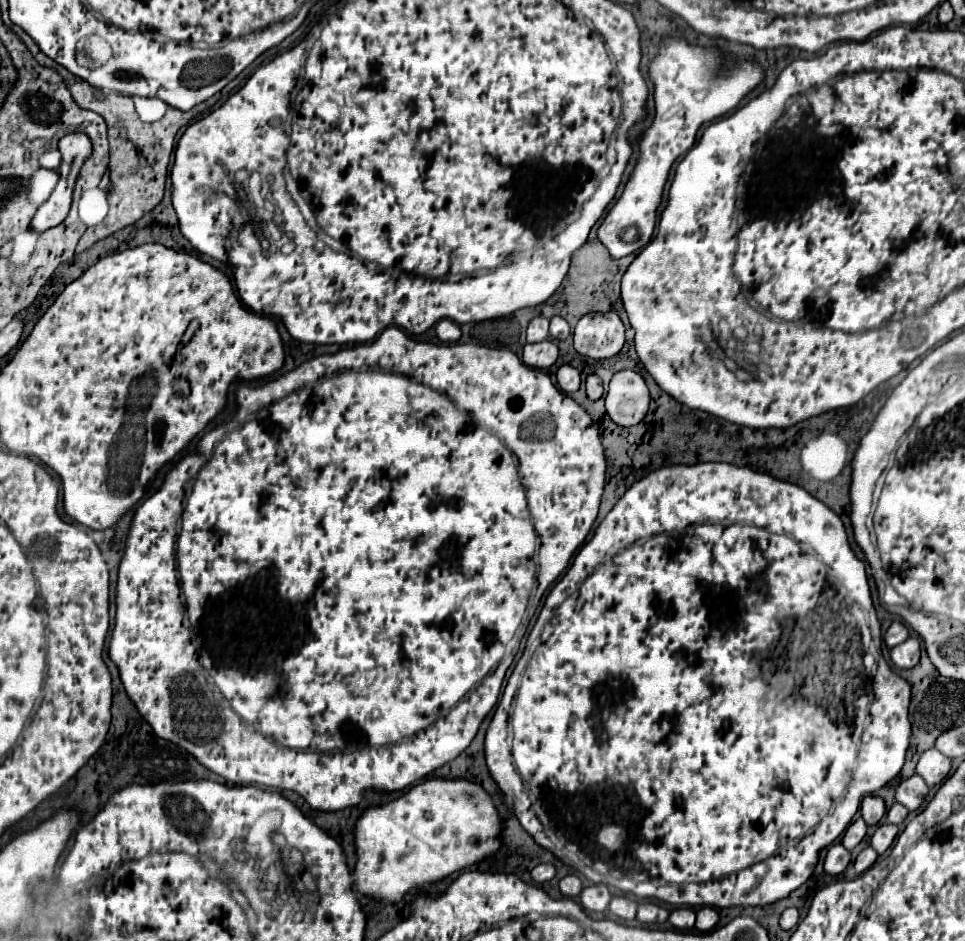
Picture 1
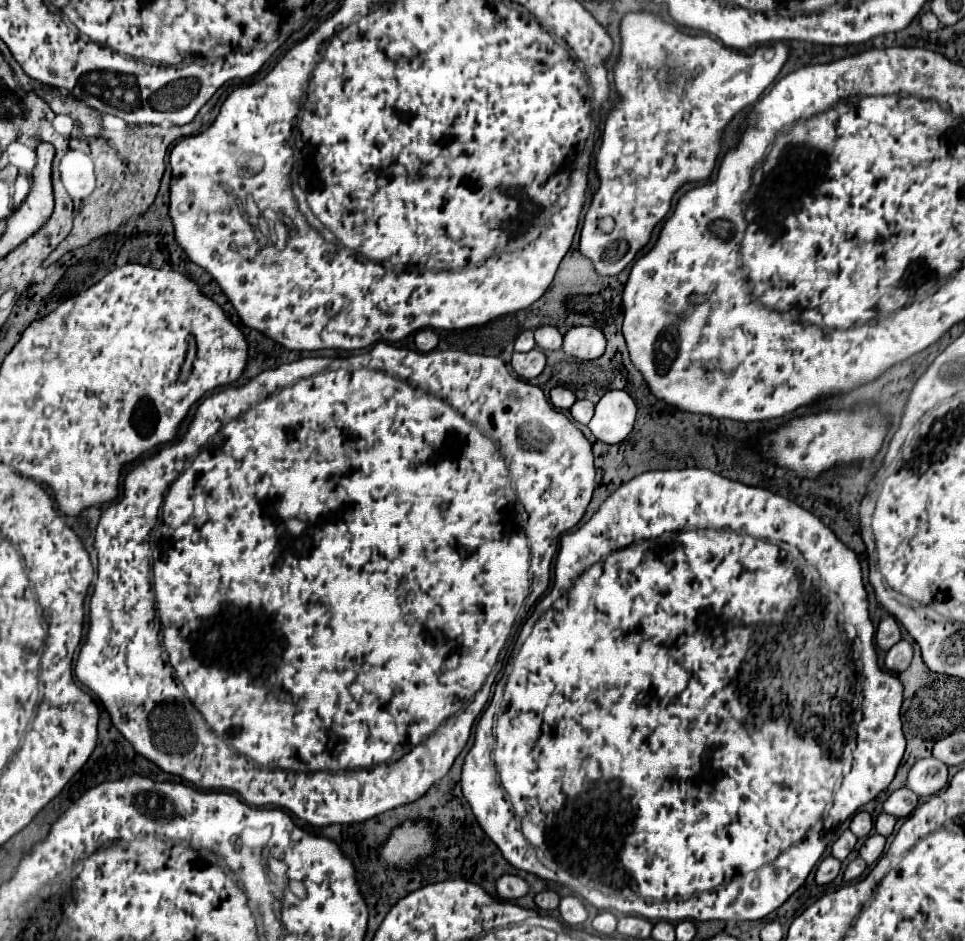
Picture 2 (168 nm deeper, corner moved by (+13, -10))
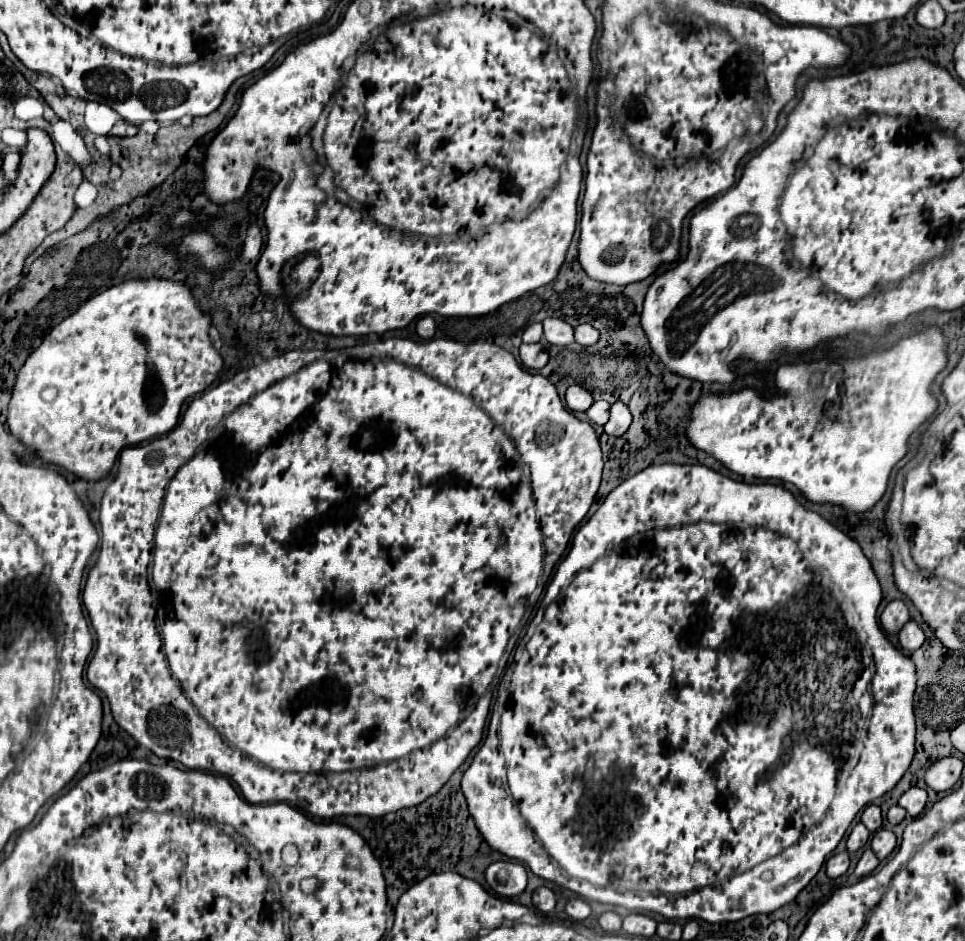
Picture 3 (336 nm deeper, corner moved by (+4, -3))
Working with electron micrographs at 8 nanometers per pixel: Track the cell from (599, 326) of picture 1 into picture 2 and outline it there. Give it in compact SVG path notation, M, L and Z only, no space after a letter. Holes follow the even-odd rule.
M595 326L571 328L563 338L563 352L579 360L597 360L605 354L607 340Z

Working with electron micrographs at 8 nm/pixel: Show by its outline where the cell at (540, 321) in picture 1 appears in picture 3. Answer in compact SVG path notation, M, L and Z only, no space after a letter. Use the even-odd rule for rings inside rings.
M532 323L522 335L524 343L538 343L540 339L542 339L542 323Z

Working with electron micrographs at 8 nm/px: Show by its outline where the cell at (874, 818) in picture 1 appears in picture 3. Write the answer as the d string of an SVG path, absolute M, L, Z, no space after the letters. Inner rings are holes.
M868 805L860 819L866 825L866 829L870 829L870 831L878 831L882 827L882 811L878 805Z

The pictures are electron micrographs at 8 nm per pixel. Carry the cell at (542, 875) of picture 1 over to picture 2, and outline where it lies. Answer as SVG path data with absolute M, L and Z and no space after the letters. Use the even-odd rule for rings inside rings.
M505 874L497 880L497 894L503 898L503 900L515 900L515 898L521 898L529 892L529 884L521 878L521 876L511 876L511 874Z

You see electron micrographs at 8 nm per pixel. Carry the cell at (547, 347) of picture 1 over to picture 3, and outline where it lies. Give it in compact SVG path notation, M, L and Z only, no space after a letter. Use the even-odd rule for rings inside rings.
M532 343L520 345L520 359L524 363L524 367L528 369L542 369L548 363L548 351L544 349L542 343Z

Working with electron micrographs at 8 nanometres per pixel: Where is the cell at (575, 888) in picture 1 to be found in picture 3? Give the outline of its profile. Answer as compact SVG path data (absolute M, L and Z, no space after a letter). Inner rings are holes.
M540 887L540 889L536 889L536 891L532 893L532 903L534 903L534 907L536 907L540 913L548 913L548 911L554 909L556 897L554 897L554 893L552 893L548 887Z

